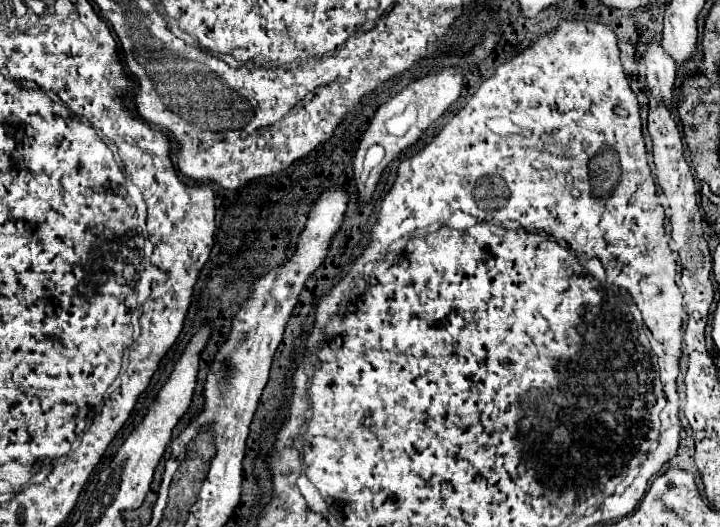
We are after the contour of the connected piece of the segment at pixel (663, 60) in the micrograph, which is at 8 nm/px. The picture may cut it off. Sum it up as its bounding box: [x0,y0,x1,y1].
[645,39,675,103]

